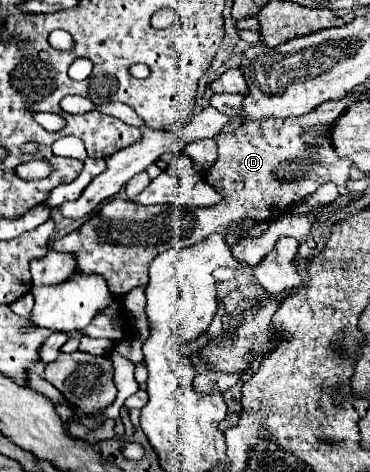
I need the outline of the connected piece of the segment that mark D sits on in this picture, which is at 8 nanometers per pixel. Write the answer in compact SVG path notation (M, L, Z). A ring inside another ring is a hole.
M350 97L326 101L302 117L246 121L232 133L220 133L216 137L218 159L206 173L206 181L224 195L224 201L214 207L176 207L168 203L144 207L132 201L112 199L104 203L104 211L90 217L78 231L54 241L54 251L76 255L78 271L106 277L114 301L106 313L94 317L94 321L86 329L78 331L76 337L102 337L114 343L122 343L130 337L126 331L126 311L122 299L134 287L146 287L148 265L158 253L172 247L196 245L212 233L226 235L226 241L232 247L236 237L228 231L228 227L234 221L274 221L328 181L336 183L340 193L344 193L344 183L350 177L350 161L340 159L334 153L328 131L350 103L354 103Z

